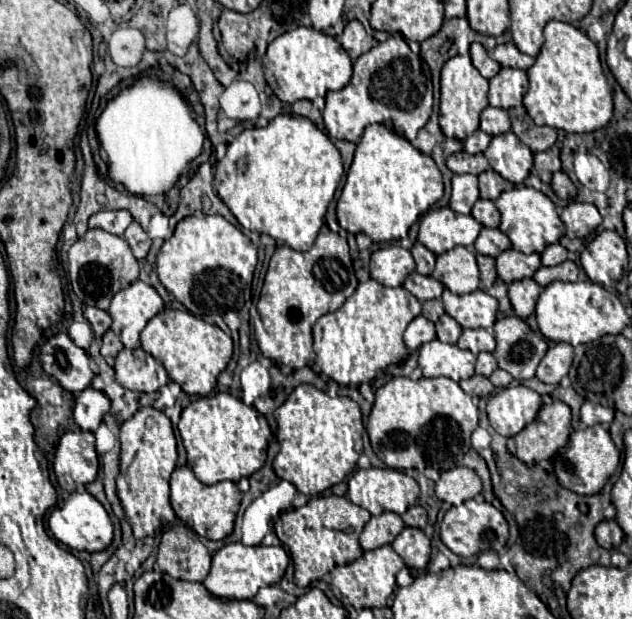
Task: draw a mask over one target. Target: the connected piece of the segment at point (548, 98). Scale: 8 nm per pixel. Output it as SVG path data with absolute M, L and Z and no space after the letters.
M549 21L545 25L545 43L527 75L529 89L523 105L537 125L549 125L567 133L591 133L605 127L613 117L613 95L601 69L597 45L571 23Z

